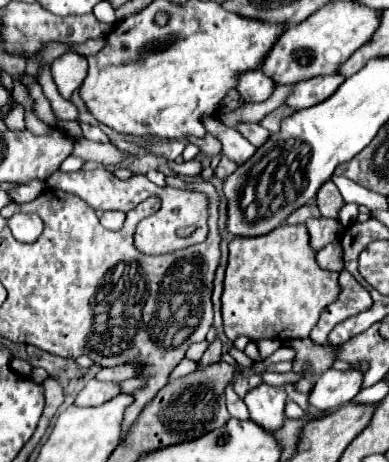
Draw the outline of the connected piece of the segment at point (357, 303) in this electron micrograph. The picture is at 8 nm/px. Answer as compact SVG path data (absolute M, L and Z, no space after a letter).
M340 271L340 287L342 287L342 293L340 293L338 301L334 301L330 307L324 309L324 313L320 315L320 321L316 323L316 327L310 333L310 339L314 343L326 343L330 329L338 321L342 321L350 315L356 315L360 311L366 311L372 305L370 293L348 271Z

